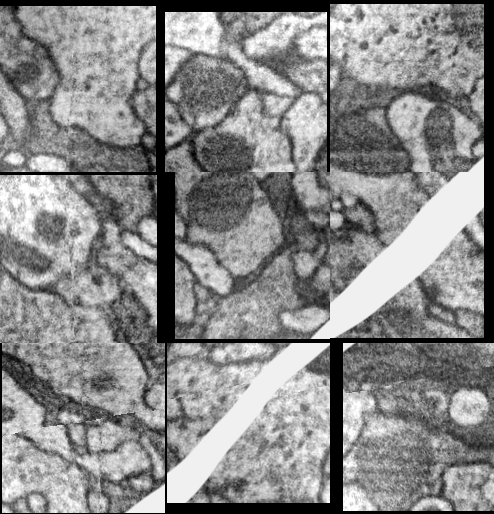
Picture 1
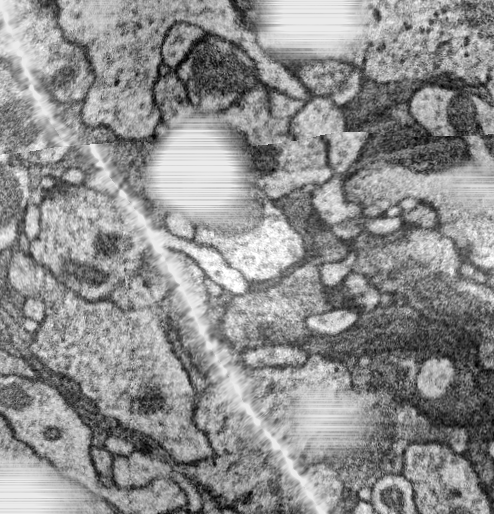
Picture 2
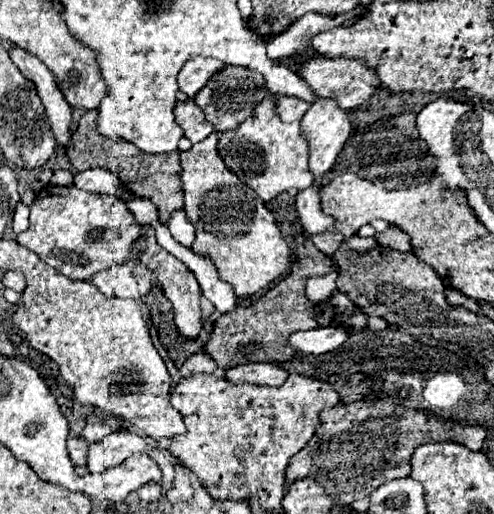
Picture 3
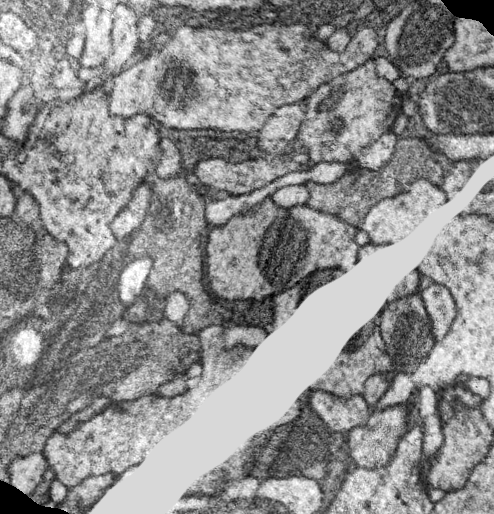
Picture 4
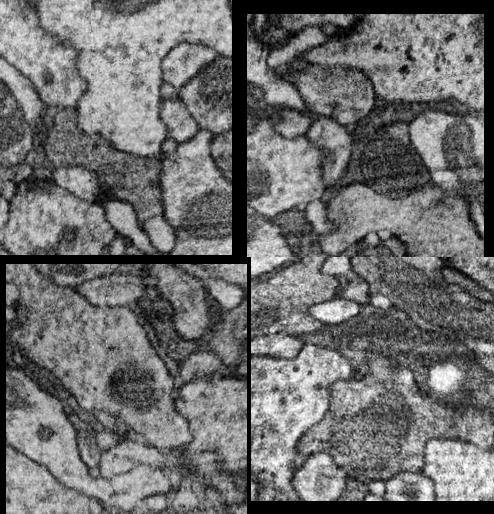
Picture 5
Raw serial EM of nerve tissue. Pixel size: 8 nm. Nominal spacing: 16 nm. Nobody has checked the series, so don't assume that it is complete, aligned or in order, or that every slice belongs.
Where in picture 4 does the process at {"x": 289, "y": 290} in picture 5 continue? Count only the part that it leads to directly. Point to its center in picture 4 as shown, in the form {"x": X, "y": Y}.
{"x": 170, "y": 233}

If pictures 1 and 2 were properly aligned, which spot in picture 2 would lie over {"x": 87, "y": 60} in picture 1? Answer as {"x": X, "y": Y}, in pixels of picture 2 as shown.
{"x": 118, "y": 54}

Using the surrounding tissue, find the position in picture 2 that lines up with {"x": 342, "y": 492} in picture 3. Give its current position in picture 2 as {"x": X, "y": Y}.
{"x": 352, "y": 477}

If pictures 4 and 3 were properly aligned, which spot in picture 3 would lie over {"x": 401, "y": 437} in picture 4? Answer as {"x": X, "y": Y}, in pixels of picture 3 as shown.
{"x": 327, "y": 54}

